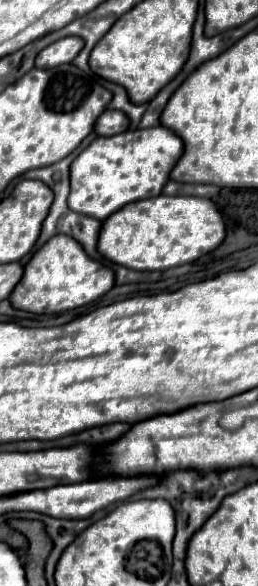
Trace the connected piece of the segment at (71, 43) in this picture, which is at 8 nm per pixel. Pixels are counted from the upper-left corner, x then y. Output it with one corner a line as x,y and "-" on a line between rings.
63,37
55,43
51,43
49,47
45,47
37,59
35,59
35,67
37,69
49,69
49,67
57,67
57,65
65,65
71,63
77,53
83,47
83,39
77,37

